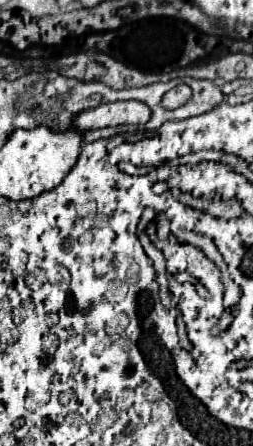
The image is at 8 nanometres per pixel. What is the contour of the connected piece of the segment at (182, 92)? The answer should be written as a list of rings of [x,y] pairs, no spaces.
[[[177,85],[177,87],[173,87],[171,91],[165,93],[161,105],[163,105],[165,109],[177,109],[177,107],[185,105],[189,99],[191,99],[191,89],[189,89],[189,85]]]

